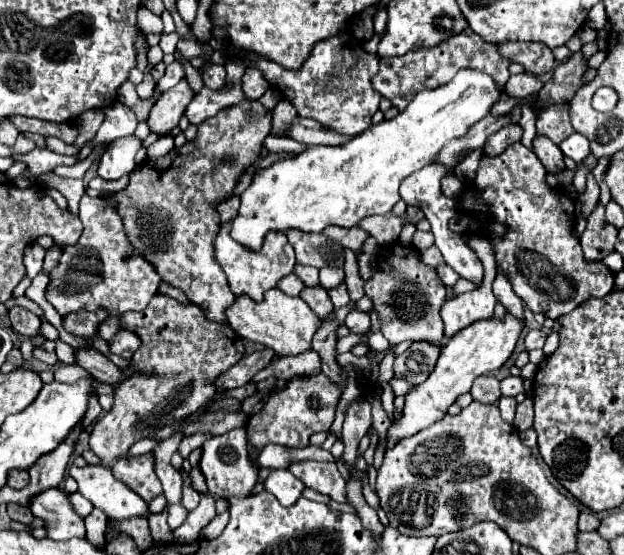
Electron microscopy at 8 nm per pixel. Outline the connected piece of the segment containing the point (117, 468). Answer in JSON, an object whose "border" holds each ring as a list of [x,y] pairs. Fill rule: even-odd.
{"border":[[[152,451],[122,459],[122,463],[114,465],[112,473],[118,481],[134,489],[144,501],[152,501],[156,495],[162,493],[162,483],[156,475],[156,459]]]}

